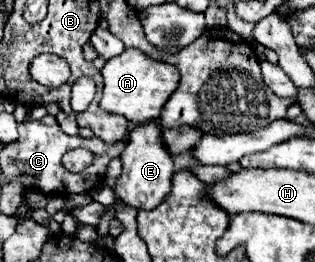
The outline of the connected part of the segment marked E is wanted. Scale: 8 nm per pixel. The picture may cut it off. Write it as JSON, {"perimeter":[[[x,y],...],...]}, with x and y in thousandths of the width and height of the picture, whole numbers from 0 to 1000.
{"perimeter":[[[489,458],[451,481],[432,481],[406,527],[413,542],[400,550],[381,611],[387,611],[387,664],[368,687],[368,748],[400,771],[400,786],[419,794],[495,794],[540,733],[540,695],[552,672],[552,611],[533,580],[533,565],[521,565],[521,542],[508,534],[508,473],[495,473]]]}

